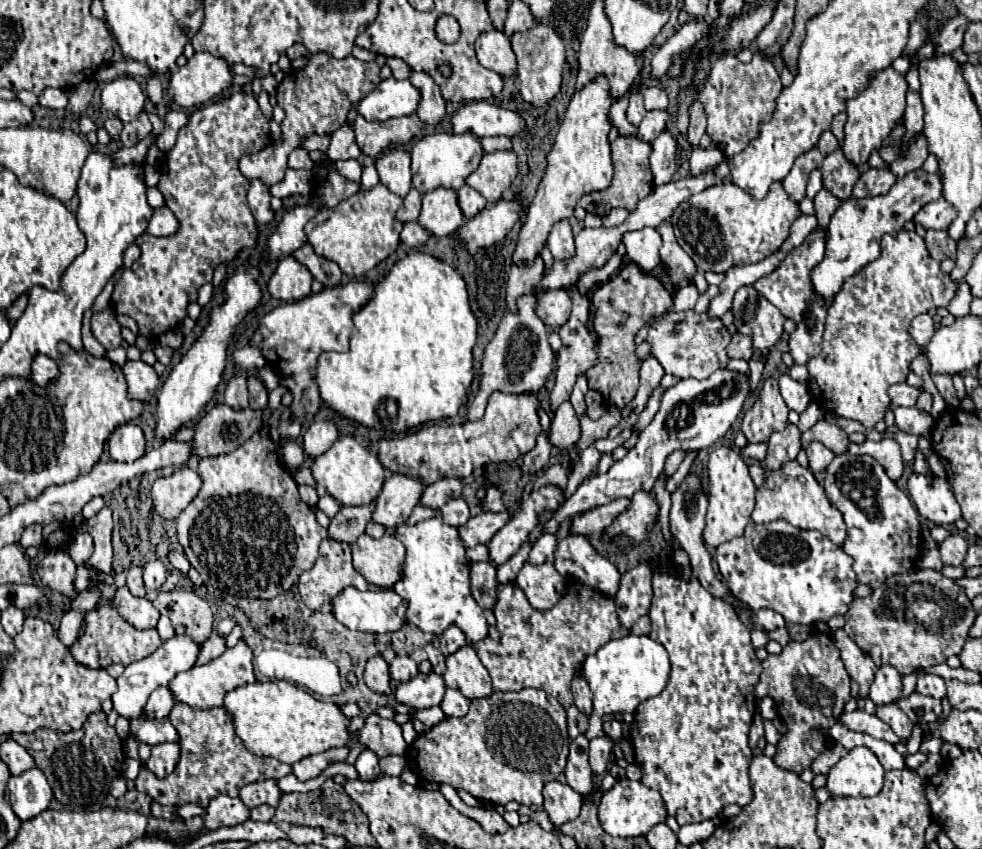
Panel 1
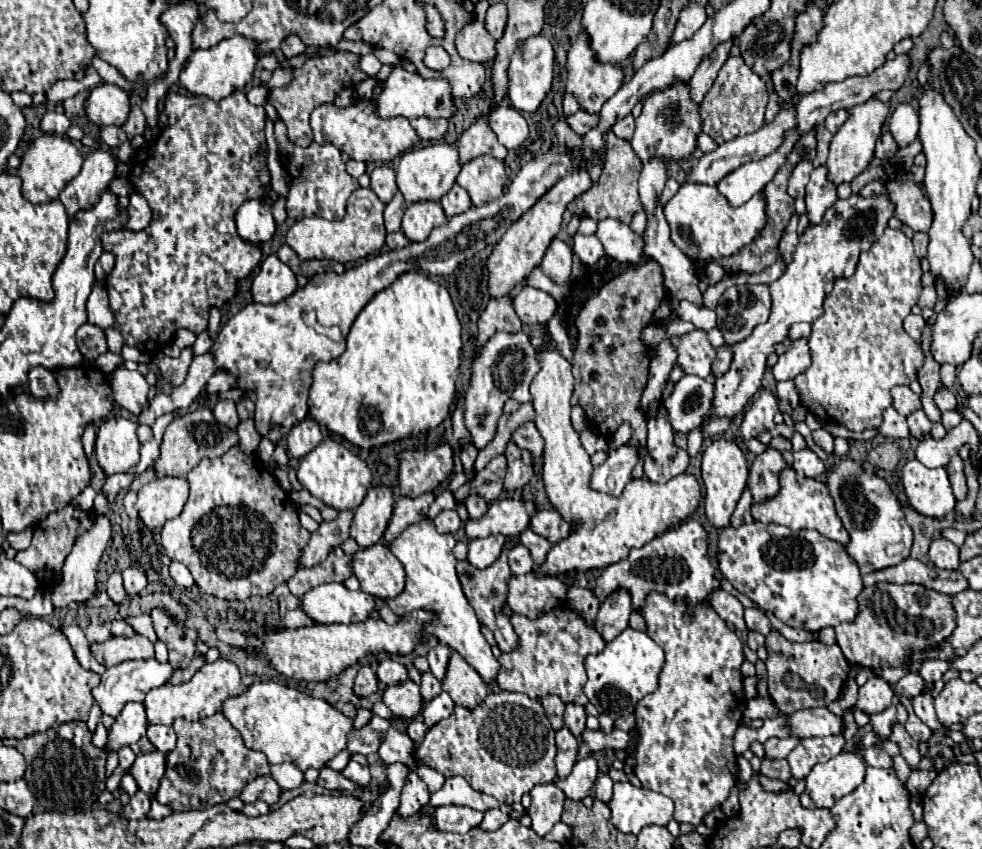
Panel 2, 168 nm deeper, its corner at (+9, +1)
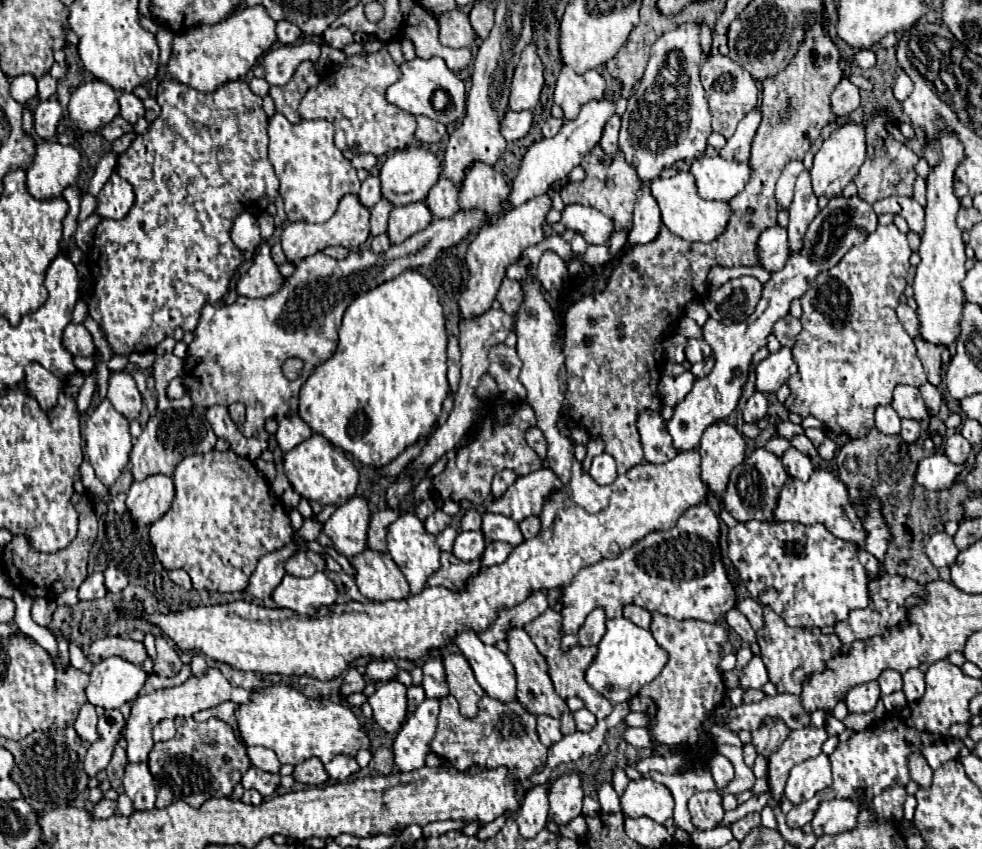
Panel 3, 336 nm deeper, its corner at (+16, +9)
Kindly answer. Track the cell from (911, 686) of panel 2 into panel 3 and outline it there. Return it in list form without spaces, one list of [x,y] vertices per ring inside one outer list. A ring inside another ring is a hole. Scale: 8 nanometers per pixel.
[[[884,670],[878,678],[878,684],[880,684],[880,692],[886,696],[896,690],[902,690],[902,676],[896,670]]]

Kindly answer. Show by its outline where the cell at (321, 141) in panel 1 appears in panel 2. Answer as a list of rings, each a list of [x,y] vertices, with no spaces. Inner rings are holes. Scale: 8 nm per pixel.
[[[359,100],[357,104],[349,108],[337,108],[335,104],[323,104],[311,113],[310,126],[313,140],[317,144],[331,142],[339,150],[347,152],[353,160],[363,160],[363,162],[377,162],[377,160],[389,162],[419,142],[419,136],[407,118],[399,116],[399,118],[381,120],[375,116],[371,104],[365,100]]]

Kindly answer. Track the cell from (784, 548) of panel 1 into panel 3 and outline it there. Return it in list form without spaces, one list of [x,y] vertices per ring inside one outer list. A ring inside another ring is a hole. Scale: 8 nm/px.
[[[740,522],[728,532],[728,556],[744,580],[748,592],[760,604],[770,606],[788,626],[822,628],[848,620],[848,612],[854,608],[866,608],[870,604],[868,574],[858,560],[858,548],[852,542],[836,538],[822,524],[804,526],[796,522]]]

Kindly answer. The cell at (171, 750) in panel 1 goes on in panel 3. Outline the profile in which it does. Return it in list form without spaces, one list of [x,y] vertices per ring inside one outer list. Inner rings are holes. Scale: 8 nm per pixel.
[[[128,764],[124,774],[124,792],[136,810],[152,810],[156,800],[156,782],[146,764]]]

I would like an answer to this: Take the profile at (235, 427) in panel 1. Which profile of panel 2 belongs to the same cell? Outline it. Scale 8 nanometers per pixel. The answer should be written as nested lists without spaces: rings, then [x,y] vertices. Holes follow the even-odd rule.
[[[199,406],[197,410],[175,418],[167,426],[163,444],[161,444],[161,454],[155,464],[157,476],[187,476],[187,472],[195,468],[201,458],[223,456],[237,442],[239,442],[237,430],[227,428],[225,424],[219,424],[207,406]]]

